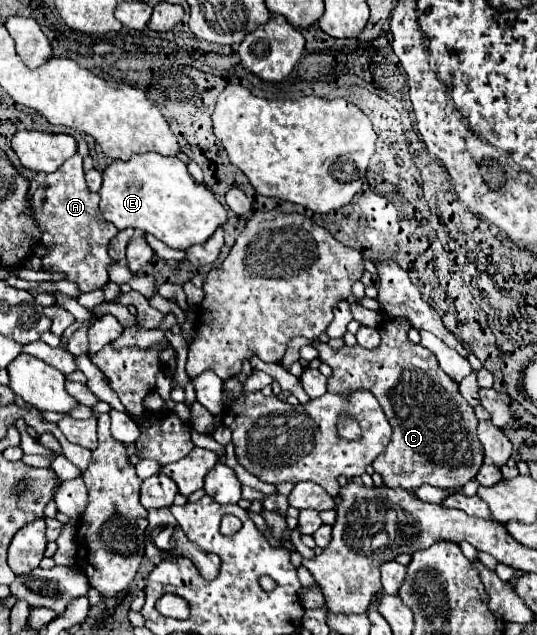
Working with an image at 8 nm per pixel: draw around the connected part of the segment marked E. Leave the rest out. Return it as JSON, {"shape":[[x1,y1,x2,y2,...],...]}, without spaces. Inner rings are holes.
{"shape":[[156,152,132,154,128,162,114,160,102,172,100,212,118,230,138,228,154,234,170,248,186,250,208,240,216,228,228,222,228,212,216,200,214,192,196,182,182,160,176,156,160,156]]}

